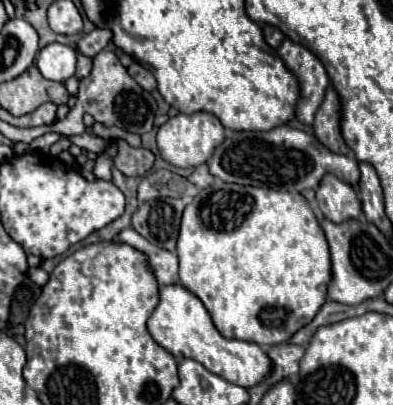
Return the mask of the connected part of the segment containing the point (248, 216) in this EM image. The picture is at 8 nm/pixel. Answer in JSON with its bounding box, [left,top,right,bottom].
[176,178,332,346]

